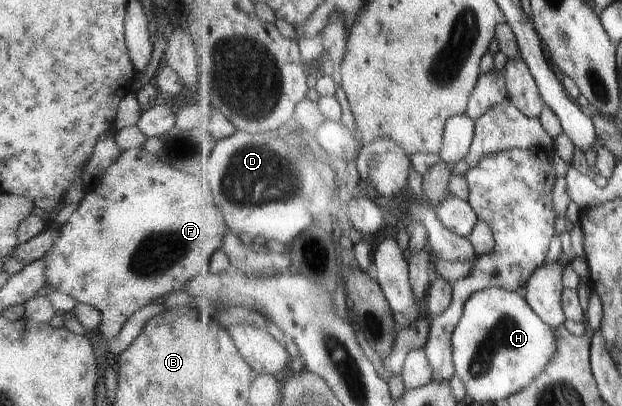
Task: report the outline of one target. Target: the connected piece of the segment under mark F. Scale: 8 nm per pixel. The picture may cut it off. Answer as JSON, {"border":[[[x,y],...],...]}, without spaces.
{"border":[[[142,147],[120,151],[115,158],[115,162],[111,162],[109,166],[103,170],[101,178],[99,178],[97,182],[93,182],[86,190],[79,205],[73,210],[67,222],[61,224],[59,234],[55,236],[51,248],[47,248],[47,252],[39,258],[39,260],[45,262],[45,266],[43,266],[43,276],[46,279],[46,288],[54,289],[71,296],[76,304],[84,303],[99,310],[100,324],[98,325],[98,329],[101,335],[103,335],[107,341],[115,338],[121,331],[123,322],[125,322],[131,314],[139,310],[139,308],[152,302],[162,300],[169,292],[172,292],[172,290],[182,289],[183,284],[185,284],[189,278],[195,276],[195,274],[211,273],[213,254],[223,249],[224,240],[231,231],[227,222],[225,222],[224,213],[221,211],[221,208],[215,204],[215,194],[209,182],[209,178],[207,178],[207,182],[201,182],[200,177],[195,177],[193,174],[171,168],[168,164],[159,161],[154,155],[147,154]]]}

